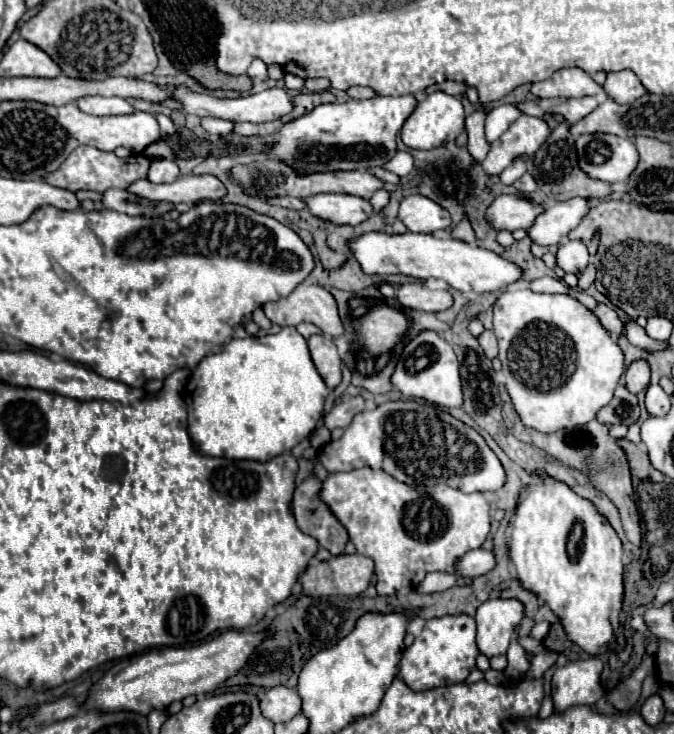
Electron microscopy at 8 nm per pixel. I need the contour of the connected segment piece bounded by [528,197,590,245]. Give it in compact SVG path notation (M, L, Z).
M584 197L554 203L542 215L538 215L528 235L538 245L558 245L574 227L580 225L588 211L590 207Z

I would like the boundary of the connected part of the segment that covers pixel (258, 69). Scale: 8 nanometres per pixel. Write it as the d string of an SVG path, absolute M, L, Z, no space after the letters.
M256 59L256 61L250 65L250 69L248 69L248 77L252 77L252 81L266 81L266 79L268 79L266 65L264 65L260 59Z

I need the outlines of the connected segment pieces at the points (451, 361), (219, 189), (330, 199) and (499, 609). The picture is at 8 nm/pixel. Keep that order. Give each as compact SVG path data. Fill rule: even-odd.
M422 331L402 349L402 355L400 355L396 369L392 373L392 387L396 387L406 397L426 399L430 403L444 405L448 409L460 407L462 405L462 381L460 381L458 369L460 369L460 363L456 359L452 347L448 345L448 341L444 337L440 337L436 331ZM422 355L428 355L430 363L418 371L414 363Z
M184 175L178 177L174 183L164 185L140 179L128 187L128 193L144 197L154 203L170 201L170 203L194 205L200 201L218 201L226 195L226 189L214 175Z
M320 193L304 201L310 213L338 225L358 225L374 215L370 201L346 193Z
M488 599L476 613L476 645L482 655L496 657L508 651L516 625L524 617L524 607L516 599Z

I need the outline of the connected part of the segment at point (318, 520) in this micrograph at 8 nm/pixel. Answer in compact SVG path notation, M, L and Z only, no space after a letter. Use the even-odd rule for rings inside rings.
M310 477L302 481L300 487L294 491L292 511L298 521L298 527L302 533L308 533L316 537L316 541L328 549L334 557L338 557L344 551L344 545L348 541L346 529L336 521L336 517L330 513L330 509L318 499L320 481Z

